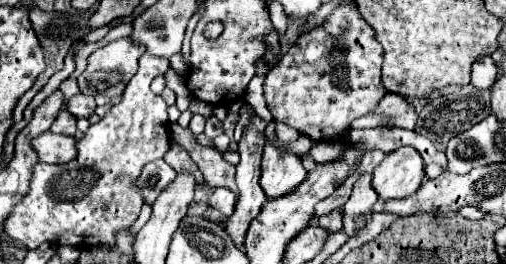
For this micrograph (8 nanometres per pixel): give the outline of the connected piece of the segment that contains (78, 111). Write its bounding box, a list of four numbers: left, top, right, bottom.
[67,94,97,118]

